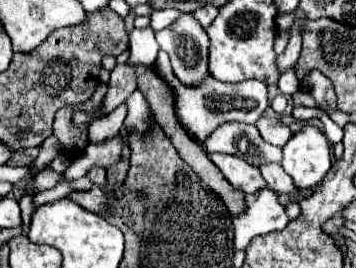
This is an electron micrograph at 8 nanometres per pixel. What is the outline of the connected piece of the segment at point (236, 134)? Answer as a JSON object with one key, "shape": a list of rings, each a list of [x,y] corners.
{"shape":[[[246,122],[220,124],[204,140],[204,148],[208,154],[212,154],[212,152],[234,154],[234,156],[240,156],[252,164],[260,164],[264,160],[280,162],[280,152],[282,152],[282,148],[264,144],[262,136],[258,134],[258,128],[254,124],[246,124]]]}

